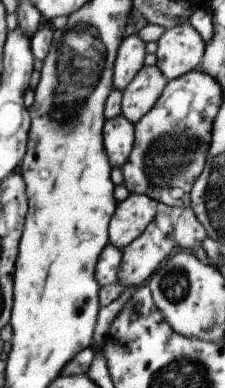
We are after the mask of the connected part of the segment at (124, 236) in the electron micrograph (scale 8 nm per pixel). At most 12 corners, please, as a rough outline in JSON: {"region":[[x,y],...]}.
{"region":[[129,194],[108,225],[120,250],[147,229],[159,210],[156,199]]}

